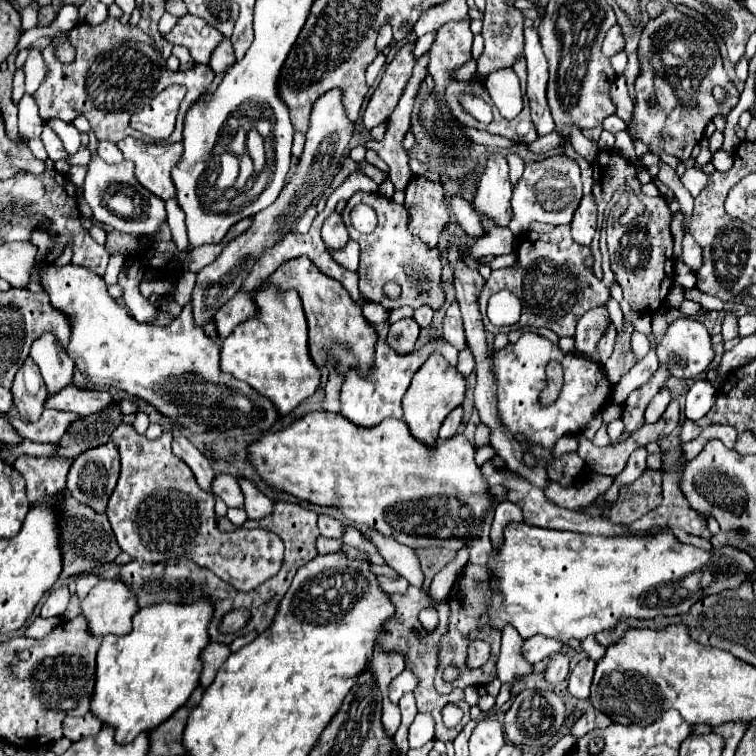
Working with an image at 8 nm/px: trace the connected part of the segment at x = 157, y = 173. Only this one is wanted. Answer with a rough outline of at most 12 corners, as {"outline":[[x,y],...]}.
{"outline":[[117,143],[135,177],[163,201],[177,197],[171,169],[183,143]]}

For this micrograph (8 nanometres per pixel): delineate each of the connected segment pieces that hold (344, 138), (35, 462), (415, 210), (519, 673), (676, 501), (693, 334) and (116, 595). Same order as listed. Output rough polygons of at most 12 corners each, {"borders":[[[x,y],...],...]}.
{"borders":[[[341,89],[313,103],[277,201],[197,273],[199,325],[331,187],[355,123]],[[19,455],[35,503],[65,489],[71,459]],[[441,183],[405,189],[409,233],[433,249],[449,221]],[[501,629],[497,679],[501,685],[533,673],[523,637]],[[673,469],[663,473],[663,503],[623,525],[649,529],[665,523],[701,535],[705,517],[689,507]],[[689,317],[657,337],[659,363],[679,379],[707,371],[709,331]],[[101,579],[81,603],[93,635],[125,635],[137,595]]]}

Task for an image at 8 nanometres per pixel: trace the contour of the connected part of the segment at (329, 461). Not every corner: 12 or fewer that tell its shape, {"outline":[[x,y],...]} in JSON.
{"outline":[[313,411],[249,459],[271,487],[413,549],[495,503],[463,433]]}

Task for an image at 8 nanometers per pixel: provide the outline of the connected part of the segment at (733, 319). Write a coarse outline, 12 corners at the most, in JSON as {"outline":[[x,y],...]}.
{"outline":[[727,313],[721,323],[725,341],[737,337],[737,315]]}

